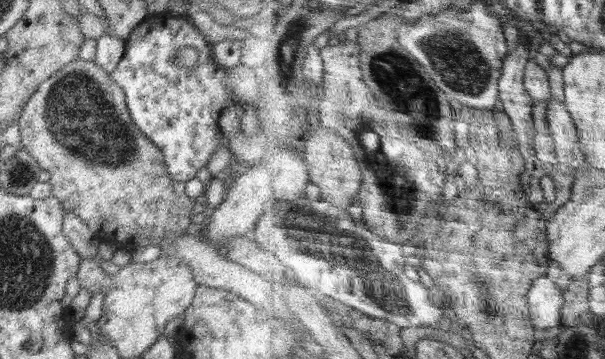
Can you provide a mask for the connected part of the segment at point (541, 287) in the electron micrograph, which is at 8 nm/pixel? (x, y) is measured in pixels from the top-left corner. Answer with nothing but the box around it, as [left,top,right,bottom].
[529,275,564,336]

